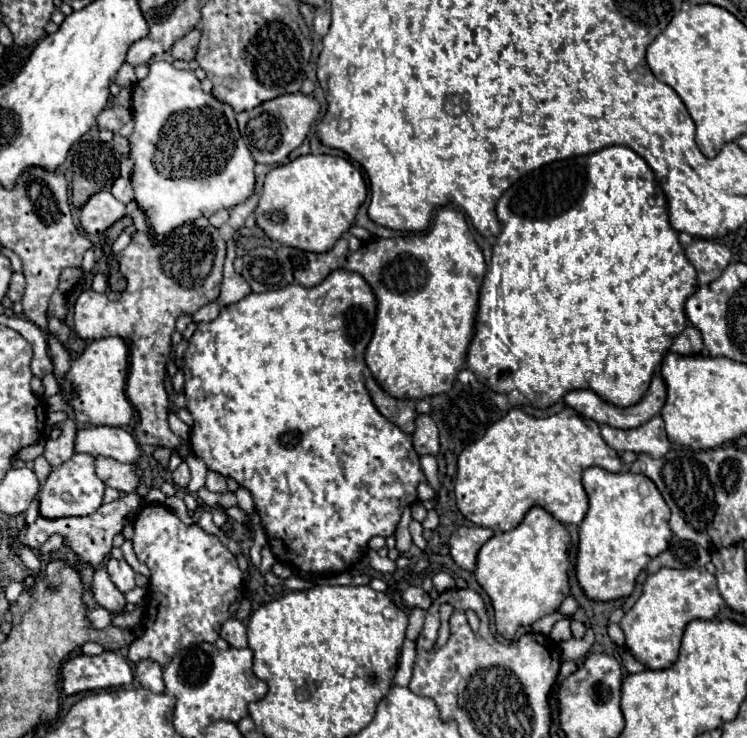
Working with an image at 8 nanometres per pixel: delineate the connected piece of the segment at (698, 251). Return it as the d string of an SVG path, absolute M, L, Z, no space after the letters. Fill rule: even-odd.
M697 238L689 248L685 248L689 262L697 270L699 284L711 284L721 276L721 272L727 268L731 262L731 252L727 246L713 242L713 240L703 240Z

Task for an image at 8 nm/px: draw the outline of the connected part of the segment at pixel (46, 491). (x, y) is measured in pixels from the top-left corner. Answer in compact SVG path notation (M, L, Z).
M75 454L69 462L53 468L47 482L41 488L41 516L87 516L93 514L103 502L105 484L95 474L95 458L91 454Z

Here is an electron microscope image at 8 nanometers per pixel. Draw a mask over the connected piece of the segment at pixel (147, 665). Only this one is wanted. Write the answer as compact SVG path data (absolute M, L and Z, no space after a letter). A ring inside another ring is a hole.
M153 660L139 662L137 668L135 668L135 676L141 682L141 686L151 690L151 692L159 692L161 694L165 690L165 686L163 686L163 670Z

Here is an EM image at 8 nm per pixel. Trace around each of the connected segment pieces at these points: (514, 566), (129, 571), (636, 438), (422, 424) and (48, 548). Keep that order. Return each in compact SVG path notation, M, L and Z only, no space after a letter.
M539 506L531 508L517 528L513 528L509 532L499 532L481 546L481 550L477 554L475 578L477 578L479 586L491 598L491 606L495 610L497 632L503 638L511 640L519 626L531 626L539 618L553 614L559 608L559 604L563 602L563 598L569 596L567 548L569 548L569 532L565 530L565 526L559 520L555 520L549 512L545 512Z
M109 558L107 564L105 564L113 584L121 590L121 592L129 592L133 590L137 584L135 584L135 572L133 568L125 562L125 560L115 560L115 558Z
M653 416L643 426L629 428L629 430L621 430L621 428L601 424L601 436L617 452L631 450L637 454L645 452L653 458L661 458L669 450L669 440L665 436L661 416Z
M417 414L415 424L417 424L417 430L413 434L415 452L421 456L423 454L435 456L439 452L439 432L437 432L435 422L427 414Z
M53 534L53 536L49 536L49 540L37 550L37 554L39 554L39 556L51 556L51 552L57 552L61 546L63 546L63 538L61 538L59 534Z

